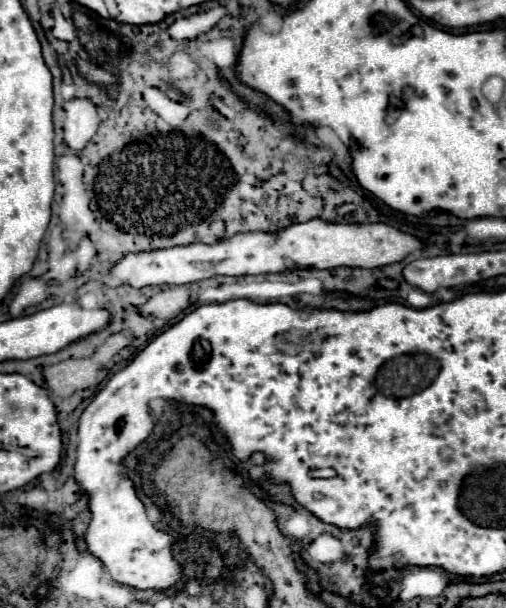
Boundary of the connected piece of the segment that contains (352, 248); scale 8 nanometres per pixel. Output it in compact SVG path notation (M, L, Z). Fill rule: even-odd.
M313 218L301 224L291 224L277 232L239 232L227 240L219 240L215 244L187 244L187 246L173 246L163 250L149 250L149 252L135 252L123 256L117 264L111 266L109 278L117 280L119 284L127 284L131 288L145 288L145 286L161 286L161 284L191 284L197 280L205 280L211 276L245 276L245 274L277 274L287 270L305 270L305 268L379 268L387 264L401 262L409 254L423 250L425 244L413 236L405 234L389 224L373 222L373 224L335 224L325 222L321 218Z

